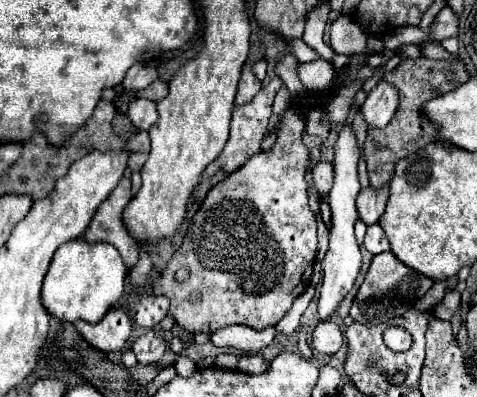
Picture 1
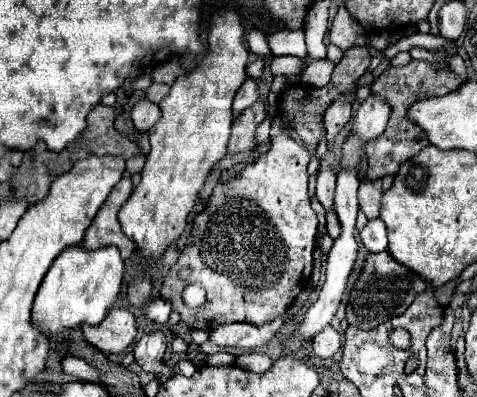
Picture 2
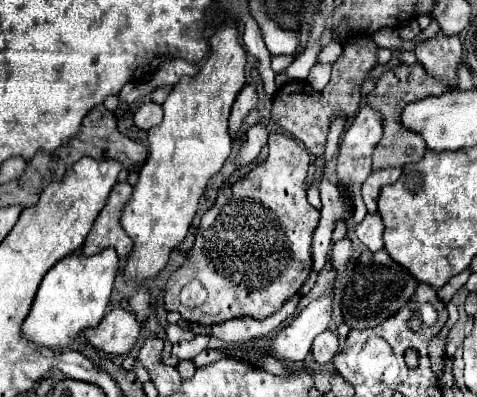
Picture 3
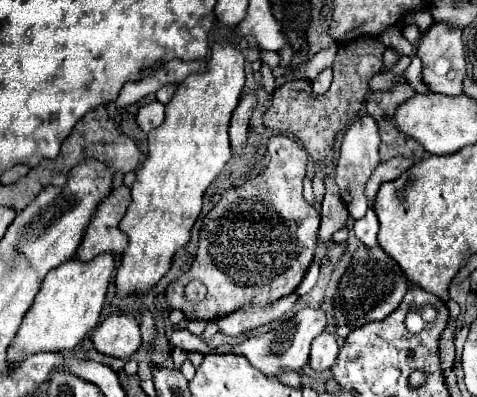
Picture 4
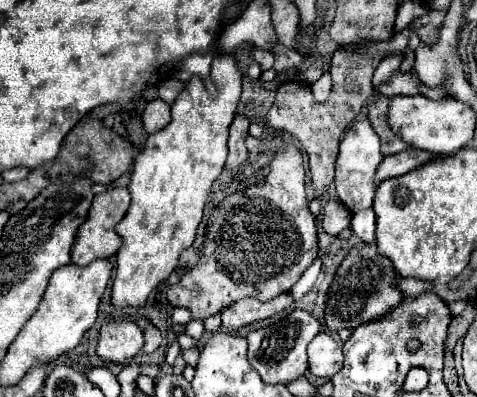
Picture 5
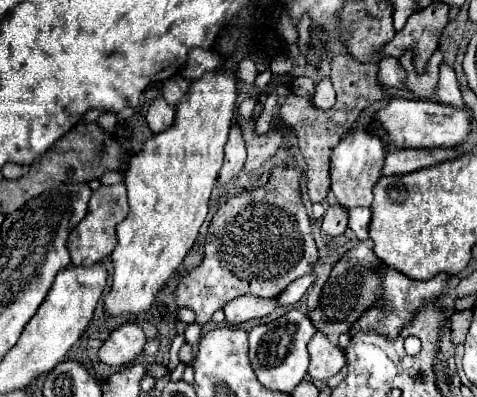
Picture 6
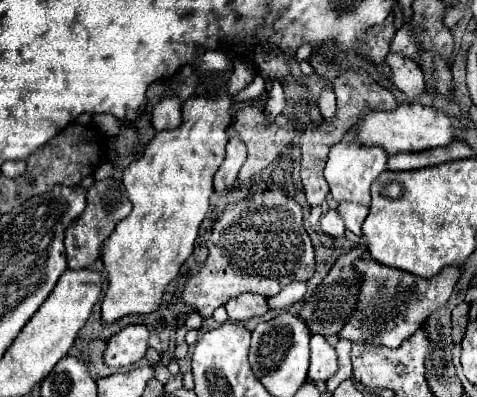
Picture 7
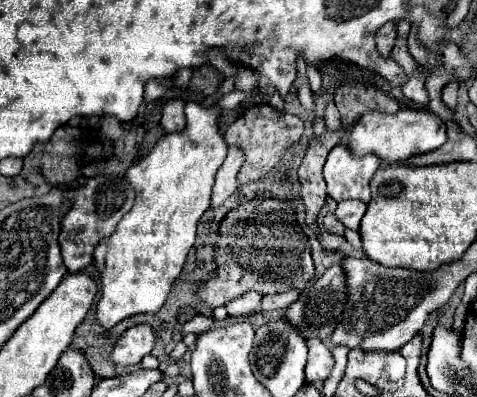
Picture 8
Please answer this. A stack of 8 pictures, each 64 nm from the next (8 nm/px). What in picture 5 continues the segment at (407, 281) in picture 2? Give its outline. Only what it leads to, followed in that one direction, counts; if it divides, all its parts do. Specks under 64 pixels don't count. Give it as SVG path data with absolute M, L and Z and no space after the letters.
M358 242L344 258L344 262L338 266L336 276L328 290L326 300L326 328L330 332L338 330L354 330L356 326L384 316L390 308L398 306L402 296L400 290L392 284L396 278L396 270L392 268L392 262L376 252L376 244L364 244Z

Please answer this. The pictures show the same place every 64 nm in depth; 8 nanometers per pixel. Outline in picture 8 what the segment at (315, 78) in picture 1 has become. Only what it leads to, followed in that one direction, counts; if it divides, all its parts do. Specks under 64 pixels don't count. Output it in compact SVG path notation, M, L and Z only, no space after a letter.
M328 104L326 106L324 122L326 122L326 128L328 130L338 130L340 128L340 112L338 112L338 108L334 104Z

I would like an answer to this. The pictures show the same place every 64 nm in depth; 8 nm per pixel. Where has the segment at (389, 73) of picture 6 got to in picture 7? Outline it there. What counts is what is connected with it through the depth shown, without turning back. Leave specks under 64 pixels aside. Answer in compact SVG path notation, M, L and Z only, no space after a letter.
M390 52L386 56L386 64L392 68L392 82L398 90L414 100L424 94L424 74L416 62L404 54Z

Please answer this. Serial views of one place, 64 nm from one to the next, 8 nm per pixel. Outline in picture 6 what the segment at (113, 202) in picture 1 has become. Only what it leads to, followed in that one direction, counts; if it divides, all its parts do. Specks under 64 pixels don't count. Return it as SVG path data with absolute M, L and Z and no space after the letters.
M122 182L112 186L100 186L98 190L94 190L88 202L88 212L84 220L68 236L68 252L70 252L72 266L92 266L100 262L102 258L108 258L116 244L114 228L126 216L128 216L128 198L126 198L126 188Z

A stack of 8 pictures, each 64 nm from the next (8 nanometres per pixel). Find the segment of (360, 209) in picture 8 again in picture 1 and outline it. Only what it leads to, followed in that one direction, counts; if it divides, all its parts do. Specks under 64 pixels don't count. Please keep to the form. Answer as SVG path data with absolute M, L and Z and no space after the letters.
M370 224L368 230L366 230L366 236L364 236L364 246L368 252L372 254L380 254L380 252L386 252L390 250L390 244L388 244L388 238L382 230L380 224Z

